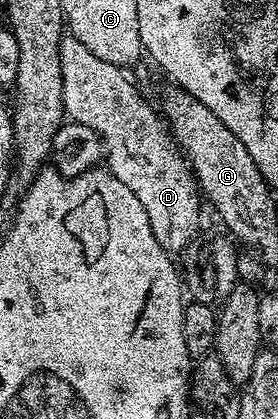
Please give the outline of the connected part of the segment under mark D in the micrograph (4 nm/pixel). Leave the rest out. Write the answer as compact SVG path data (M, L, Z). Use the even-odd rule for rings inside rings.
M72 36L63 37L60 44L60 72L65 117L71 122L92 128L102 137L105 165L116 176L116 180L120 180L120 184L128 184L128 188L136 192L136 200L144 204L144 212L148 212L148 224L152 224L152 232L162 247L168 252L185 251L195 241L194 233L198 230L200 187L161 113L154 111L153 104L122 75L125 74L123 67L100 60L100 56L92 56L92 52L88 52L88 48L84 48L84 44Z

